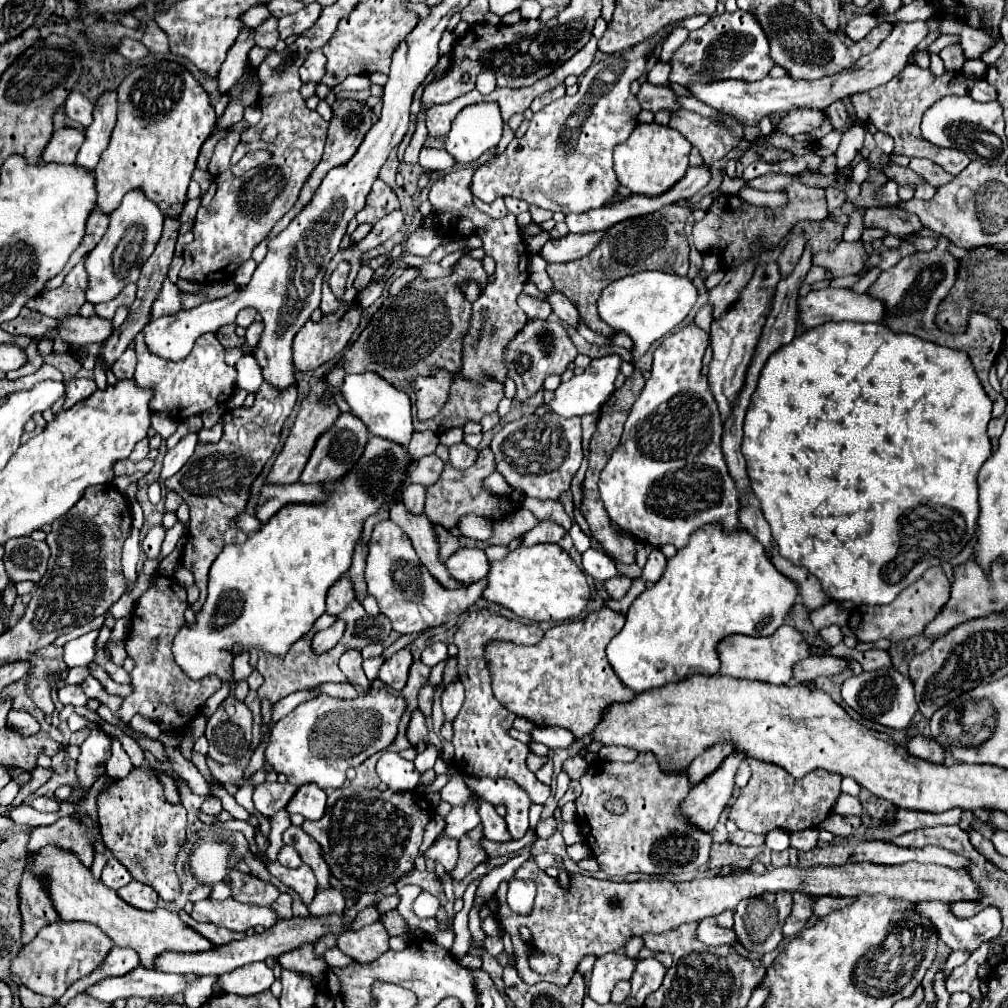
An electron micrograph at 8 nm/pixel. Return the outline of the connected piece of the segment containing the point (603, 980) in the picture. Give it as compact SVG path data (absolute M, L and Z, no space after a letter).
M623 951L607 953L597 957L589 981L587 995L598 1004L604 1005L610 1002L610 993L617 982L630 980L633 973L633 963L637 959L629 959L623 955Z

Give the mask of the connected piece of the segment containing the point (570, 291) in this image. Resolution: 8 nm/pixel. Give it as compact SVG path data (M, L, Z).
M669 205L659 209L657 213L615 223L605 231L603 239L589 255L569 263L547 265L547 273L555 283L555 289L561 291L577 307L581 319L591 331L599 335L611 335L615 329L609 329L609 325L603 323L597 313L597 299L601 291L615 279L621 279L625 275L639 273L639 271L665 271L665 273L677 273L685 277L689 271L689 247L687 247L683 227L689 213L691 213L689 207L681 207L681 219L683 219L681 221L679 205Z

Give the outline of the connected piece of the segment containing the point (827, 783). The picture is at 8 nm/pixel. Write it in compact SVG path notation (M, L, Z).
M749 759L751 765L751 779L749 783L739 791L739 797L735 799L735 803L729 809L729 819L735 821L735 825L743 831L751 831L751 833L767 833L771 829L783 829L783 831L800 831L805 828L817 829L825 817L831 813L833 803L837 801L837 793L841 791L841 777L837 773L829 773L825 769L815 769L809 775L805 775L803 779L795 779L791 777L785 769L773 765L773 763L761 763L757 759Z

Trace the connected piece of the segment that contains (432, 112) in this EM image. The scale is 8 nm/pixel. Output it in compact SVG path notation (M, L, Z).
M463 95L459 99L455 99L453 103L445 103L445 105L433 105L429 111L427 111L427 129L429 129L429 135L435 135L435 137L445 137L449 133L449 127L453 123L453 119L457 117L457 113L467 107L467 105L473 105L477 103L477 99L473 95Z

